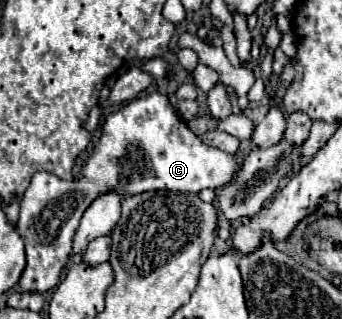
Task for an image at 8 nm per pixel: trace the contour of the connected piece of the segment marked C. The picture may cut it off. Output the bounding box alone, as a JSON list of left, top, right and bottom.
[18,93,236,293]

